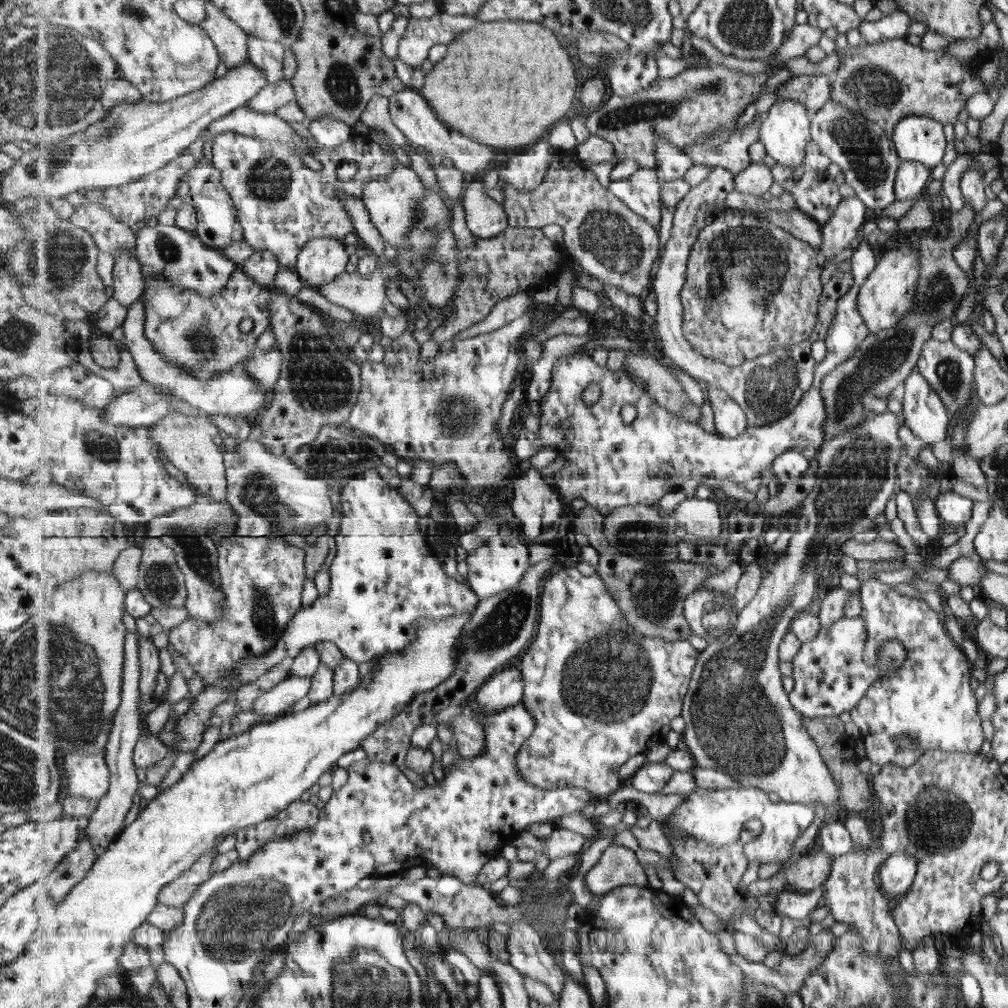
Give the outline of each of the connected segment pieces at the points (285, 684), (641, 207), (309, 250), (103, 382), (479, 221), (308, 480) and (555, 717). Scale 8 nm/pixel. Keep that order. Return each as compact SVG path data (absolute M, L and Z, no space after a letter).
M287 676L284 681L256 699L253 709L258 723L283 717L291 713L291 708L312 691L311 678Z
M639 166L637 171L621 180L610 182L608 187L621 197L629 208L648 224L659 228L661 224L662 184L658 170Z
M340 239L311 240L301 251L293 269L302 282L312 288L334 282L347 270L349 254Z
M80 363L67 366L58 372L55 385L63 394L93 407L104 408L119 394L110 380L97 376Z
M480 175L475 178L470 178L466 183L465 195L462 200L462 206L466 213L464 220L475 237L490 239L500 236L509 228L508 213L502 204L499 204L497 200L493 200L493 198L487 194L487 188L485 188L483 180L479 177Z
M245 440L238 444L238 451L227 448L224 452L229 482L227 498L235 506L240 519L236 534L280 539L287 534L304 537L311 534L313 528L333 518L335 506L325 480L311 478L311 473L299 468L293 459L273 454L260 442Z
M566 568L557 572L557 576L547 576L543 584L543 596L539 610L539 623L535 639L521 655L521 671L525 677L525 699L523 704L528 706L536 721L536 729L533 735L523 744L517 754L517 768L523 774L523 778L531 784L535 784L541 790L559 790L569 787L587 789L601 799L610 796L623 786L624 782L617 778L617 772L627 760L631 760L637 754L646 754L655 744L665 743L671 732L671 720L682 717L684 712L684 699L689 693L693 674L700 656L698 651L688 640L669 642L663 637L648 637L641 634L625 619L623 609L613 597L613 593L607 588L605 581L598 575L585 576L577 568Z

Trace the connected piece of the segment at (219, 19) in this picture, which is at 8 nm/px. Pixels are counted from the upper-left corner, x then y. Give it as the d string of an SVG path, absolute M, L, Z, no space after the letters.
M214 2L206 4L207 17L201 22L201 26L208 32L220 52L221 62L228 69L235 69L245 61L251 60L249 56L249 35L231 19L227 13L223 13Z

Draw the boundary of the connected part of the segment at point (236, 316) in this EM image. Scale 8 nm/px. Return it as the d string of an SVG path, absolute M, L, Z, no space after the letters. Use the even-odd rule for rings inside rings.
M240 268L231 276L227 287L211 297L175 284L167 276L152 276L146 290L145 337L159 355L177 362L205 384L219 372L233 370L239 362L257 354L258 341L272 323L271 304L276 291L254 282ZM245 318L253 322L250 332L241 330Z

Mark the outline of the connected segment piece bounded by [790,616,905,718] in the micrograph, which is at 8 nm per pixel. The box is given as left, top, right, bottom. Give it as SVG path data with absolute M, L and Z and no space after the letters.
M841 617L833 625L822 625L819 634L809 642L802 643L801 650L792 660L794 688L790 692L793 707L808 718L838 718L843 712L851 713L859 705L870 687L880 680L886 672L894 672L905 661L905 650L899 640L892 640L881 650L881 668L869 668L864 661L864 650L867 646L867 625L863 617Z

